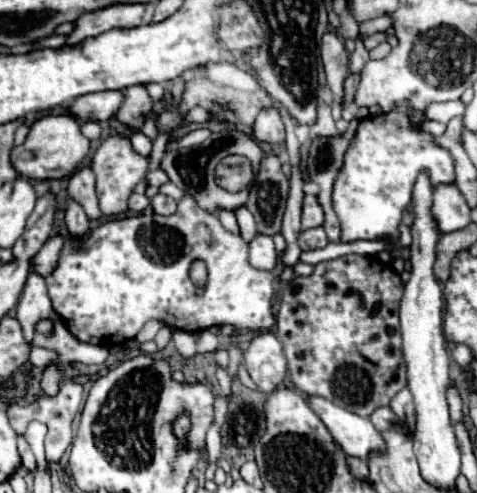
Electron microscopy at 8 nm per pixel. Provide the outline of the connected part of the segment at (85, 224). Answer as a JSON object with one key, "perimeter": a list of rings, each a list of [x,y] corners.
{"perimeter":[[[69,199],[69,201],[67,201],[65,223],[67,223],[69,233],[71,233],[75,239],[81,239],[81,237],[89,231],[89,219],[87,219],[83,207],[81,207],[75,199]]]}

